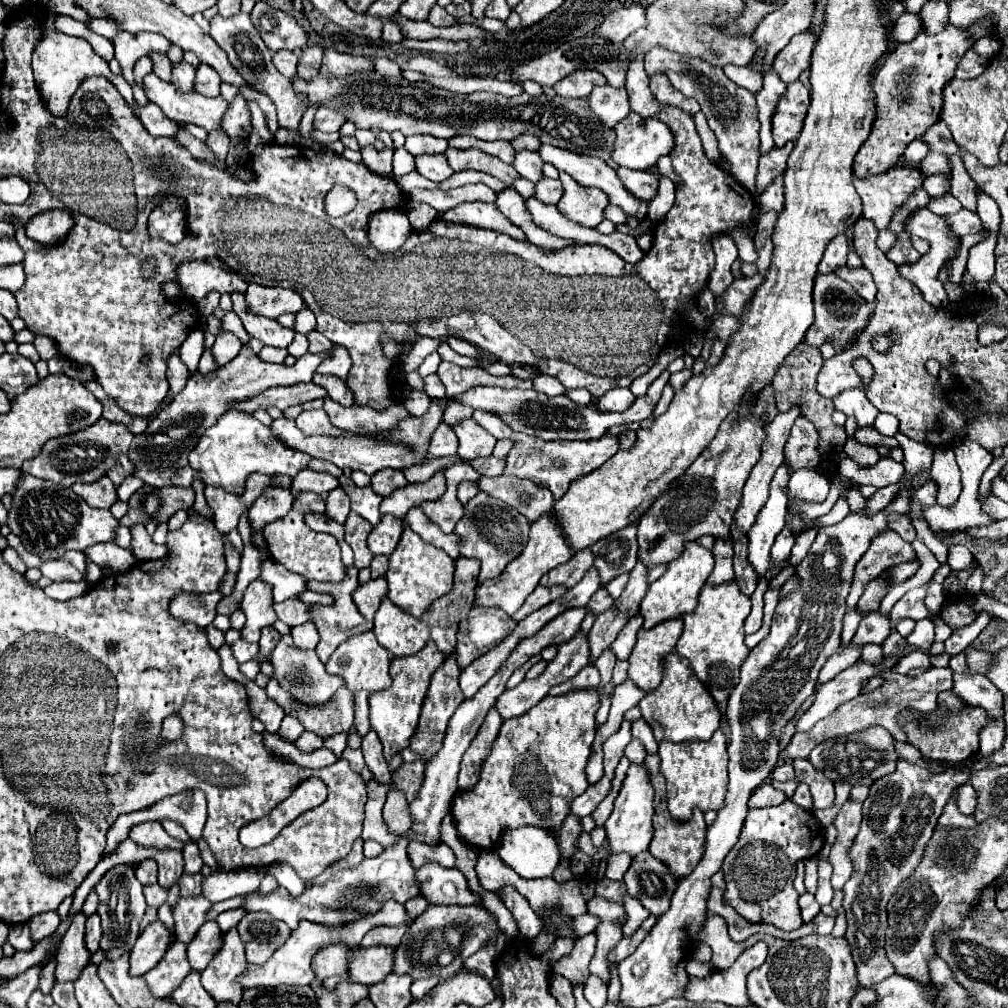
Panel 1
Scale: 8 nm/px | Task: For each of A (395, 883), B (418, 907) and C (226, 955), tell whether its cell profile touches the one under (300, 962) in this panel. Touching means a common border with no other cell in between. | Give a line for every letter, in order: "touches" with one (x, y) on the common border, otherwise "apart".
A: touches (351, 920)
B: touches (408, 911)
C: touches (240, 974)

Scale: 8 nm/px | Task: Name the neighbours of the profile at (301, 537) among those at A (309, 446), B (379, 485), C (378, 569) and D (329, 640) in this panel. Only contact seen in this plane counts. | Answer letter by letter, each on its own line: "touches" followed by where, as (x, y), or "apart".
A: apart
B: apart
C: apart
D: touches (330, 581)

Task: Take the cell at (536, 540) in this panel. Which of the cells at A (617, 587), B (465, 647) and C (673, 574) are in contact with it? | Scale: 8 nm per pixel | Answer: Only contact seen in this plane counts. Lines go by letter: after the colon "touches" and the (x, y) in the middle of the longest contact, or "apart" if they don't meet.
A: apart
B: touches (494, 607)
C: apart

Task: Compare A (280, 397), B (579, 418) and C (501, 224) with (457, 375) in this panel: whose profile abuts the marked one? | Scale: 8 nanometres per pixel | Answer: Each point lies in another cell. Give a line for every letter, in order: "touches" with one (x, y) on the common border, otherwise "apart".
A: apart
B: touches (492, 385)
C: apart

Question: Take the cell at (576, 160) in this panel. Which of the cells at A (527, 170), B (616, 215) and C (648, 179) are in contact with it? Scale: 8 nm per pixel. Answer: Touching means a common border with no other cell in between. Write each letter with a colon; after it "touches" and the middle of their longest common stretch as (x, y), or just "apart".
A: touches (539, 155)
B: touches (618, 206)
C: touches (627, 190)

